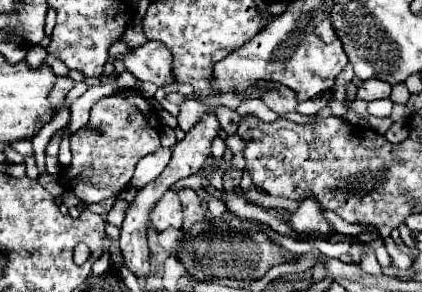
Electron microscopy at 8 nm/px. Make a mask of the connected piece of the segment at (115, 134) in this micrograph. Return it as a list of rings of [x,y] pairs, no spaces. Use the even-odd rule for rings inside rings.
[[[119,90],[113,96],[101,98],[91,108],[91,120],[83,128],[73,132],[69,138],[73,160],[69,166],[63,166],[63,170],[61,170],[63,186],[85,204],[93,204],[93,202],[101,202],[105,198],[119,196],[129,186],[137,162],[143,156],[147,156],[159,148],[159,130],[161,130],[161,122],[157,118],[155,110],[147,102],[147,98],[143,98],[137,90]]]

